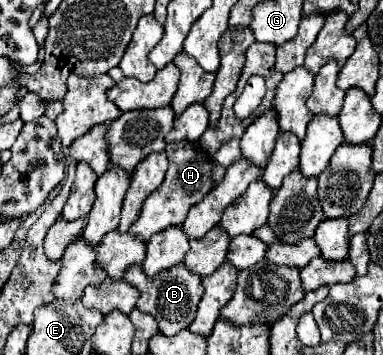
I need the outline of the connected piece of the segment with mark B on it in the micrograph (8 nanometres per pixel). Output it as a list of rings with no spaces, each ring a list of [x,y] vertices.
[[[133,264],[131,268],[127,268],[123,280],[133,284],[141,292],[141,298],[137,300],[137,308],[145,314],[151,314],[159,322],[159,332],[163,332],[165,336],[179,334],[181,330],[189,328],[189,324],[195,320],[195,312],[197,312],[199,300],[203,296],[201,276],[187,272],[187,268],[183,264],[167,268],[167,270],[159,272],[159,276],[147,276],[143,272],[141,264]]]

